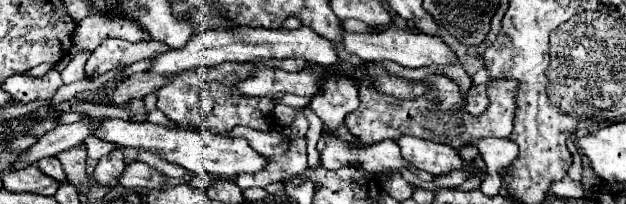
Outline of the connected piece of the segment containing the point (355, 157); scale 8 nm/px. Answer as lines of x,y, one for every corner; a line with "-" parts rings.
322,134
316,148
322,166
328,170
350,166
366,170
370,174
378,174
378,172
400,172
402,168
408,168
394,140
382,140
364,146
364,144
350,144
332,134

